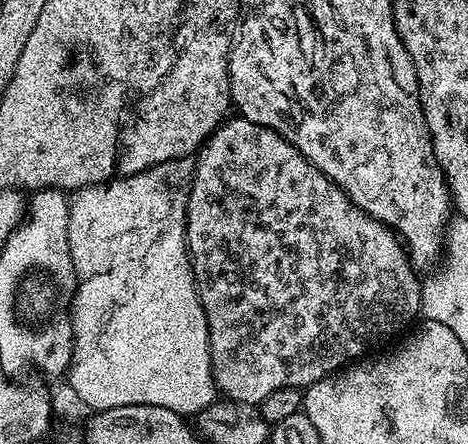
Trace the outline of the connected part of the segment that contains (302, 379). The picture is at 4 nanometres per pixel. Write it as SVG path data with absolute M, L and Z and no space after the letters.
M242 118L224 119L223 123L207 137L205 143L200 147L197 153L199 161L195 164L195 177L191 180L191 193L185 196L185 219L187 222L187 251L191 258L191 269L195 272L195 287L199 289L199 297L201 298L201 306L205 310L205 318L209 326L209 342L211 343L211 369L215 375L216 389L226 399L236 404L254 404L259 405L262 400L269 398L269 394L273 394L273 390L281 390L282 388L298 388L306 389L307 385L315 384L319 380L324 380L326 376L330 376L342 369L344 366L350 365L352 362L358 361L359 356L366 348L371 348L374 344L379 344L382 340L387 340L390 336L395 336L411 319L421 312L421 280L418 280L416 269L411 267L411 258L407 255L407 249L402 240L395 235L391 229L382 224L380 220L373 219L369 214L362 212L343 189L333 183L321 170L317 170L317 166L310 164L298 150L283 136L279 136L273 130L257 126L257 122L249 122Z

